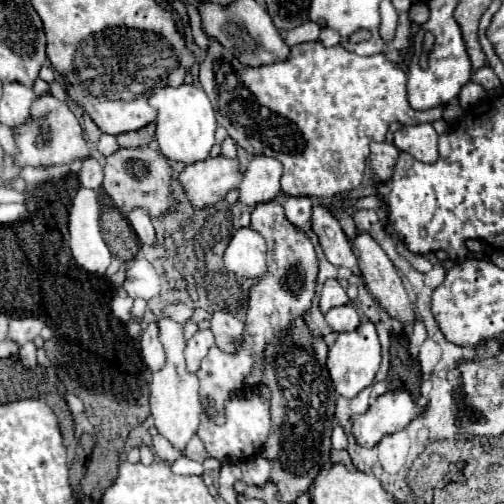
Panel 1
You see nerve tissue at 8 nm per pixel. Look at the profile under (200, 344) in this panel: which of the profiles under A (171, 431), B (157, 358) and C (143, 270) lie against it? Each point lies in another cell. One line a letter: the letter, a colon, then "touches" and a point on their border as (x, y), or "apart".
A: touches (185, 361)
B: apart
C: apart

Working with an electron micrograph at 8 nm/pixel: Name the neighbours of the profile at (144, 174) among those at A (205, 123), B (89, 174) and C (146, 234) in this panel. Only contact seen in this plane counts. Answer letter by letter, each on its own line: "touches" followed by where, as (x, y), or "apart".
A: touches (161, 152)
B: touches (103, 176)
C: touches (140, 208)

